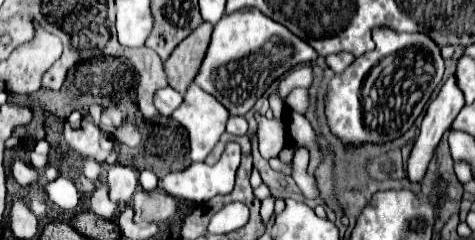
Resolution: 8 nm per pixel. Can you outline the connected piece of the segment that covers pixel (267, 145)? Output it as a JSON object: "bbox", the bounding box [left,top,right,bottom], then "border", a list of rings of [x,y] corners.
{"bbox":[255,113,288,158],"border":[[[260,113],[255,114],[258,123],[256,138],[258,138],[258,150],[262,158],[274,158],[278,152],[288,144],[288,130],[286,130],[286,120],[278,122],[274,118],[267,119]]]}

